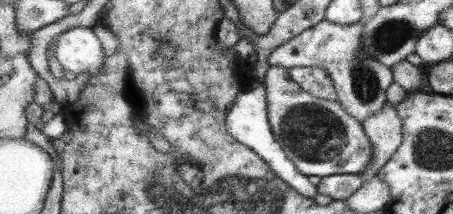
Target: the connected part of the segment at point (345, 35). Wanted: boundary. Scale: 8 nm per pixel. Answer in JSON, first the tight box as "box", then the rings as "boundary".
{"box":[269,20,395,122],"boundary":[[[324,20],[309,30],[296,35],[286,45],[276,48],[269,57],[272,67],[284,67],[288,70],[298,67],[320,67],[330,73],[339,94],[338,102],[359,121],[364,122],[370,115],[381,111],[387,100],[387,90],[395,83],[392,67],[364,52],[362,45],[364,35],[363,20],[356,24],[336,24]]]}

